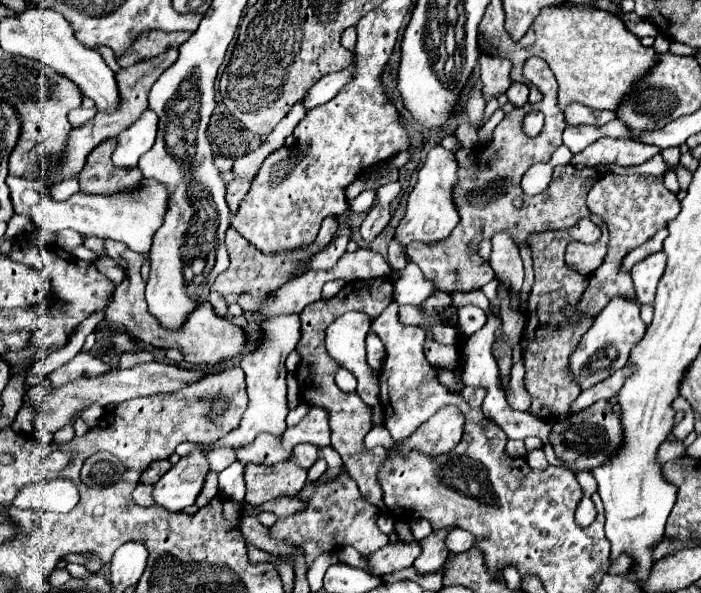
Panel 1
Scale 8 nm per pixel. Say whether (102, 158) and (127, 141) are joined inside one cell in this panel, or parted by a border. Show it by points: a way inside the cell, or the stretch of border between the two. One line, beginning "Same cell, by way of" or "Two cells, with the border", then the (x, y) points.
Two cells, with the border (116, 138), (117, 147), (114, 151), (114, 154), (112, 155), (113, 164), (116, 165), (117, 168), (132, 168), (138, 166)

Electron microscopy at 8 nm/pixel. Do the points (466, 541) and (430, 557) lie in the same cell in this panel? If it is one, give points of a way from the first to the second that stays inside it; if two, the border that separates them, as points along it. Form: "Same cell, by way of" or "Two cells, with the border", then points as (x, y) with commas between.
Two cells, with the border (451, 555), (451, 551), (445, 544), (445, 540), (447, 539), (447, 536), (450, 534), (450, 531), (453, 531), (456, 527)

